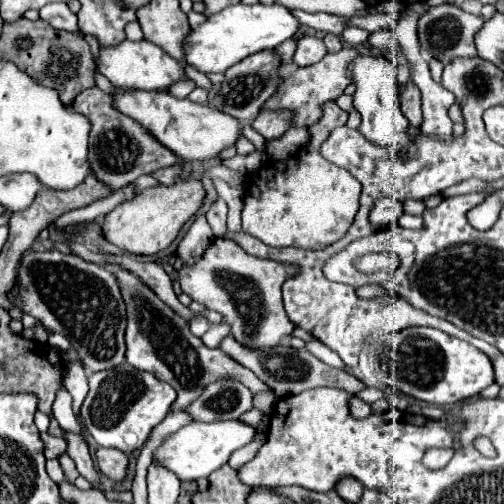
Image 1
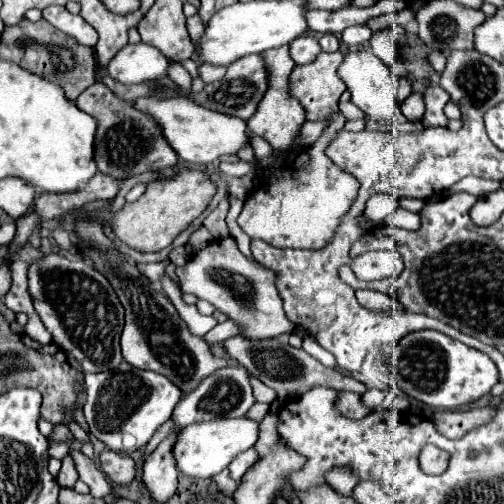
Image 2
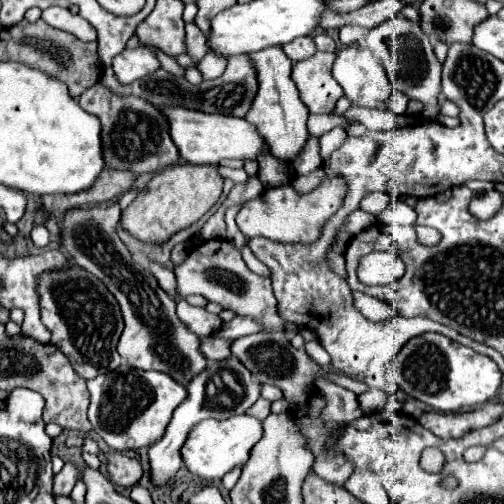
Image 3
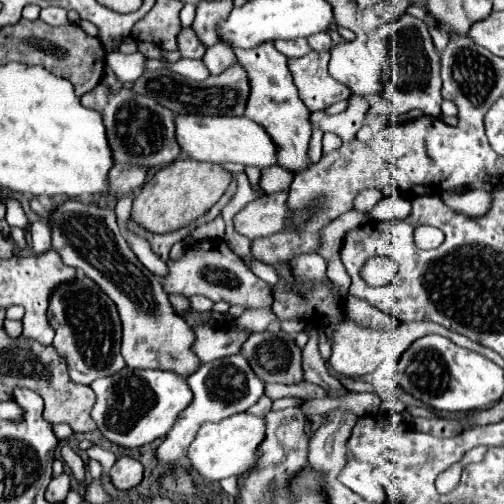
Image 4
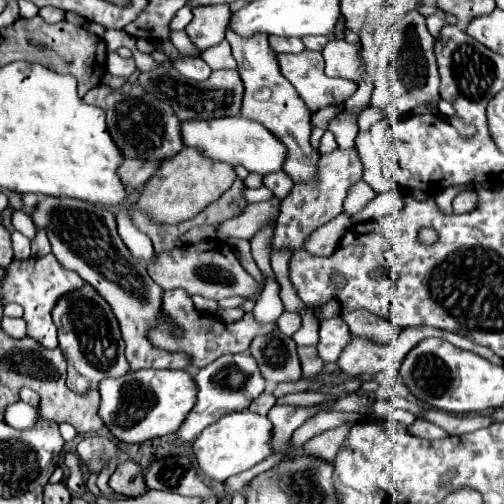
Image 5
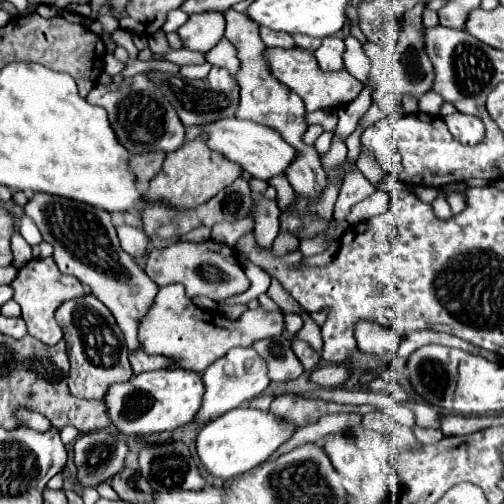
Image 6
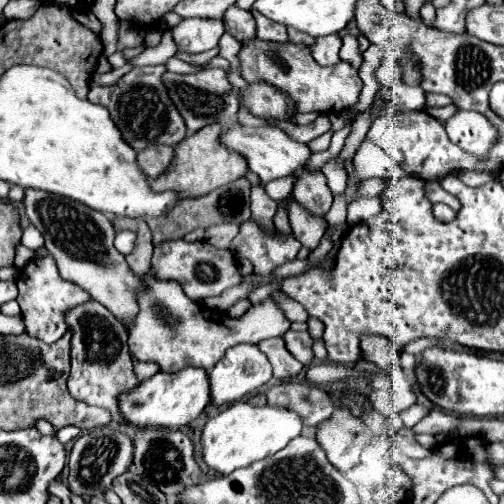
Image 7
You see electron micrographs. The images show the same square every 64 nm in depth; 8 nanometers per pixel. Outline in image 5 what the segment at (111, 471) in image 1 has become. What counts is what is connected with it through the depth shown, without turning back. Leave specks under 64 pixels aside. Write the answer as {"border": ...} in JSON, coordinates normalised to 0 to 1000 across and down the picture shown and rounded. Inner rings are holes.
{"border":[[[238,917],[230,937],[218,944],[218,968],[250,988],[282,984],[294,964],[286,956],[286,937],[266,917]]]}

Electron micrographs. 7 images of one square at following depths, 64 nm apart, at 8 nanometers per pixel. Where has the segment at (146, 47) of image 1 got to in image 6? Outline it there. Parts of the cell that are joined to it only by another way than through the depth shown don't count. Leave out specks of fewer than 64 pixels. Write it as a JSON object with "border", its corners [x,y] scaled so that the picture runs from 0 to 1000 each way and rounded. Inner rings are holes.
{"border":[[[210,107],[210,111],[206,111],[206,143],[210,143],[210,147],[230,151],[230,147],[242,143],[242,135],[246,135],[246,127],[234,123],[222,107]]]}

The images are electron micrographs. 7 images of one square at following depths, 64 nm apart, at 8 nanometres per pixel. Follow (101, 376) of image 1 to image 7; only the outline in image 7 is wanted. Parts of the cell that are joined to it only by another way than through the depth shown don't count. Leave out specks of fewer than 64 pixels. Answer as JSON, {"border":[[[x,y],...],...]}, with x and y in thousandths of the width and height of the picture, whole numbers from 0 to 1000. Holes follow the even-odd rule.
{"border":[[[365,730],[357,738],[313,738],[298,754],[282,758],[274,770],[238,786],[238,813],[246,829],[274,845],[329,845],[357,849],[389,833],[397,817],[413,806],[413,738],[401,730]]]}

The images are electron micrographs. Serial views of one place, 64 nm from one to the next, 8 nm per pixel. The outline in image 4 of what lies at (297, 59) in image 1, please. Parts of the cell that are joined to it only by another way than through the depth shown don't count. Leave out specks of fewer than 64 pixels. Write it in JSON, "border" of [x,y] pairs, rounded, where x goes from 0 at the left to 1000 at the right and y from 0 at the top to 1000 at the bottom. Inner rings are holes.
{"border":[[[544,79],[544,91],[567,115],[595,115],[615,103],[615,91],[607,79]]]}

